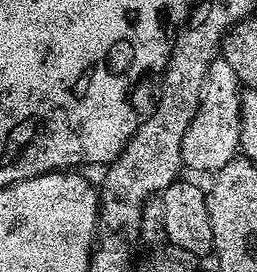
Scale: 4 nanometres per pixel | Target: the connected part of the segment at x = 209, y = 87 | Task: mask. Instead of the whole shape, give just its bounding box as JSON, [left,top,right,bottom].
[182,56,241,174]

